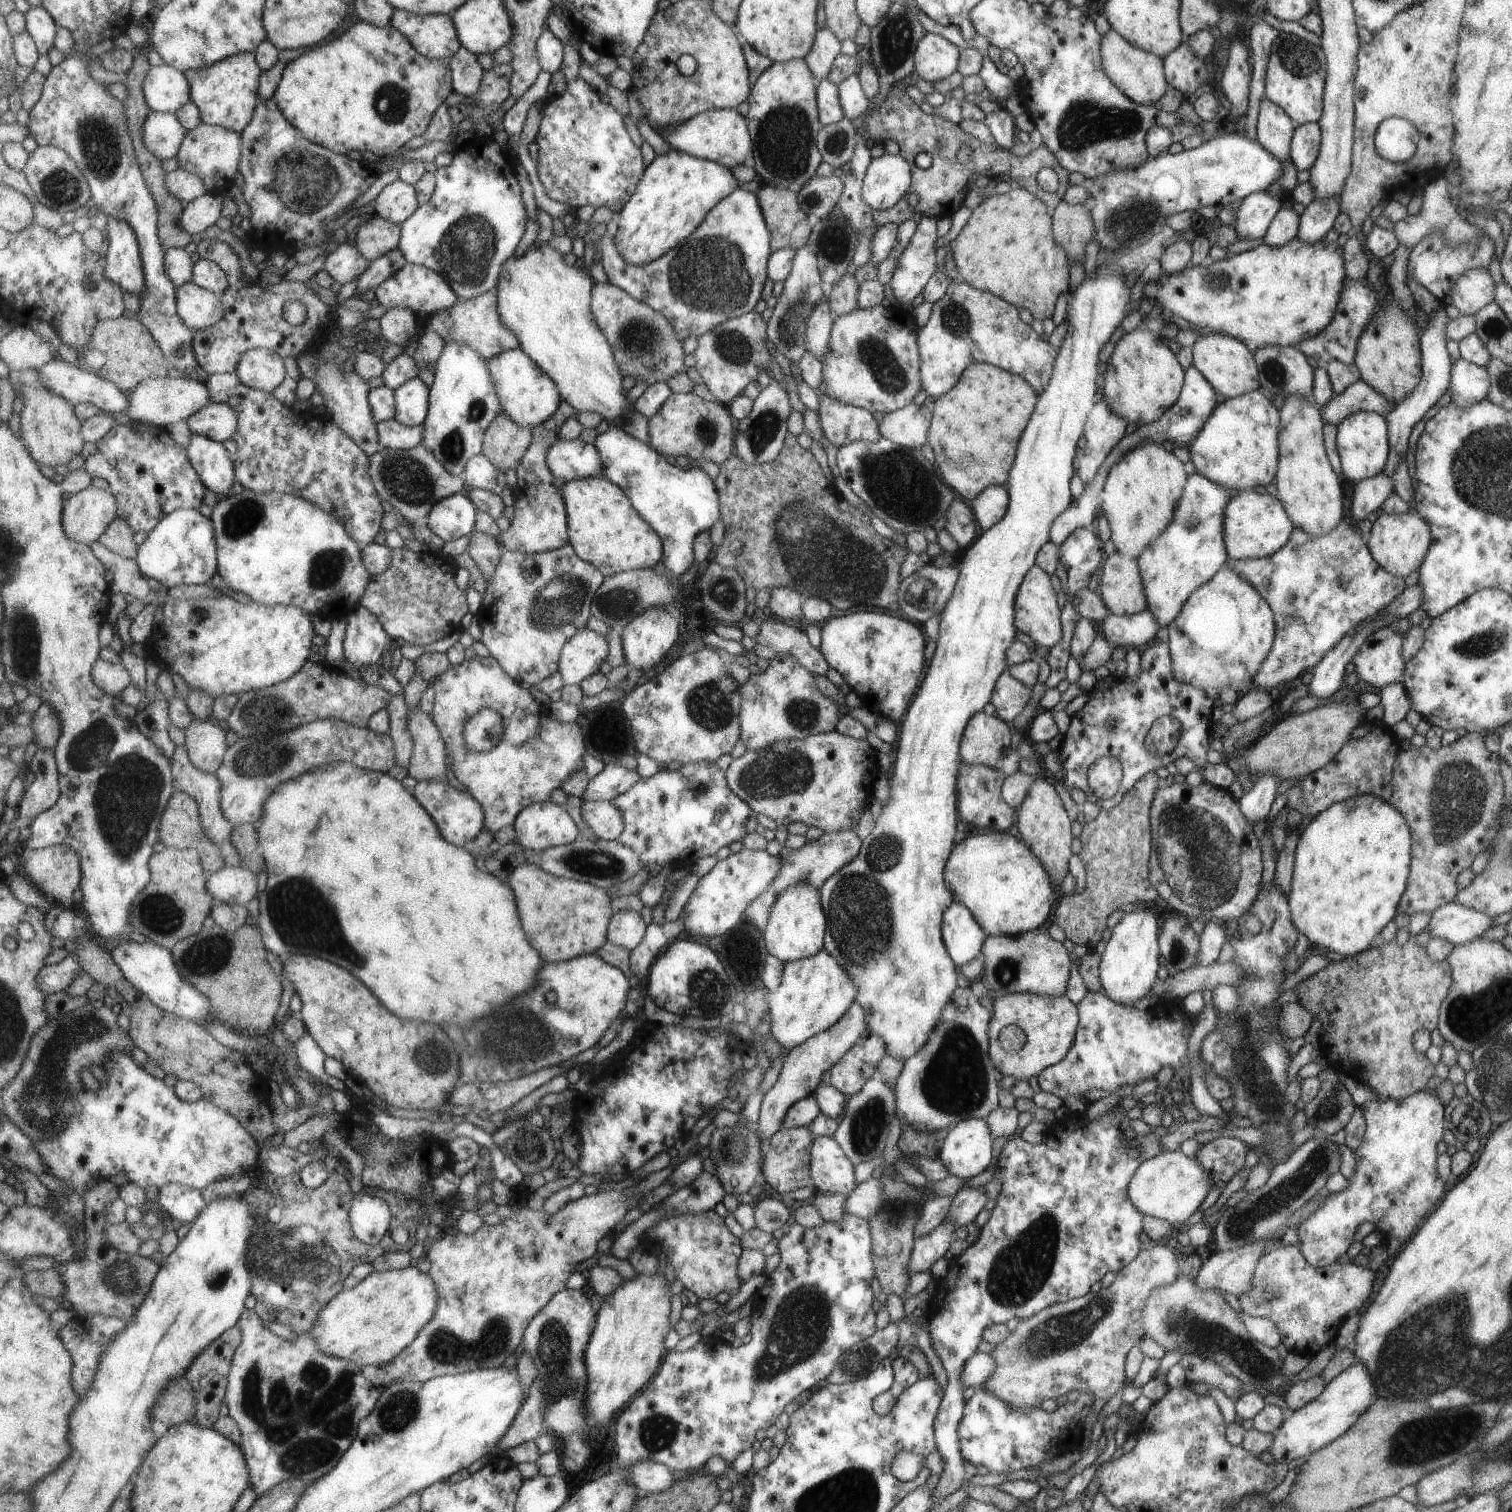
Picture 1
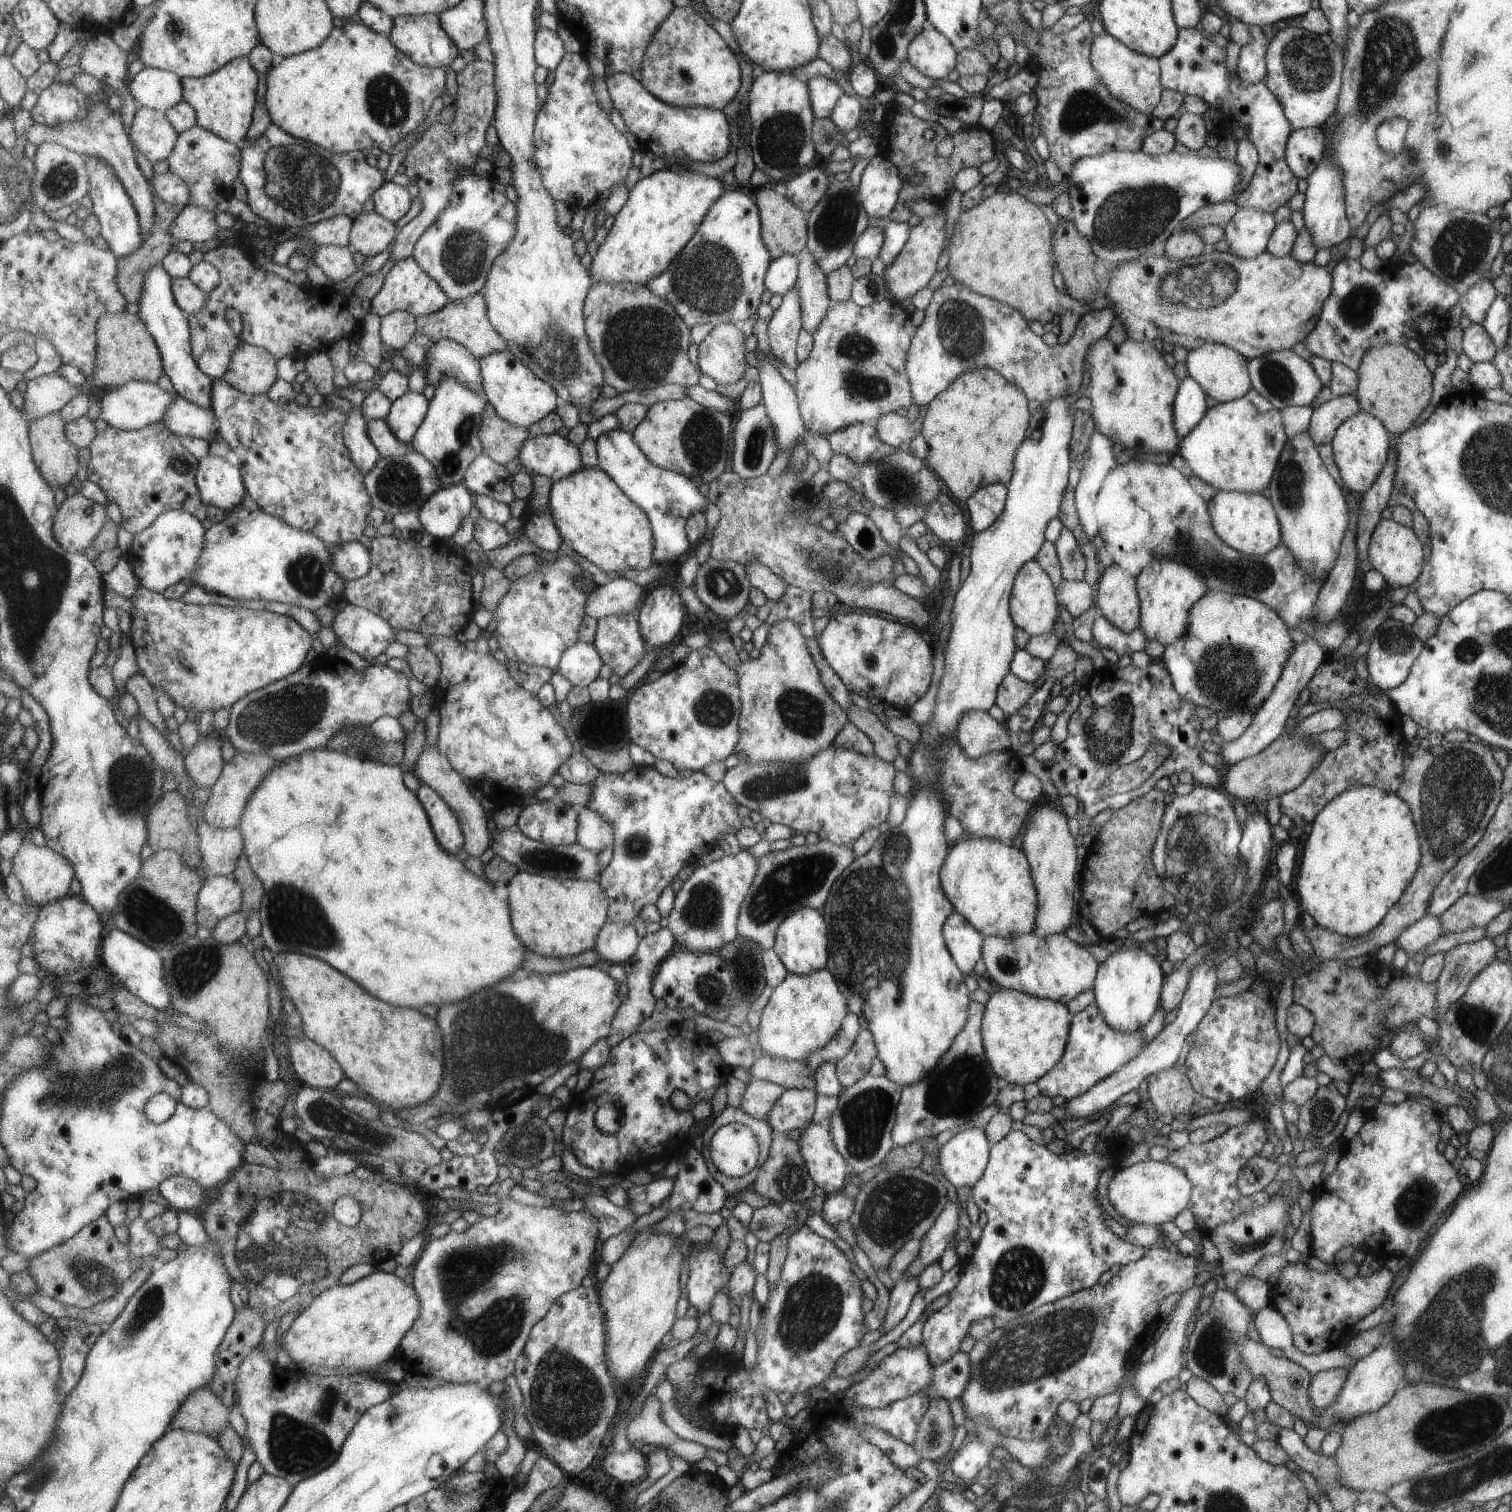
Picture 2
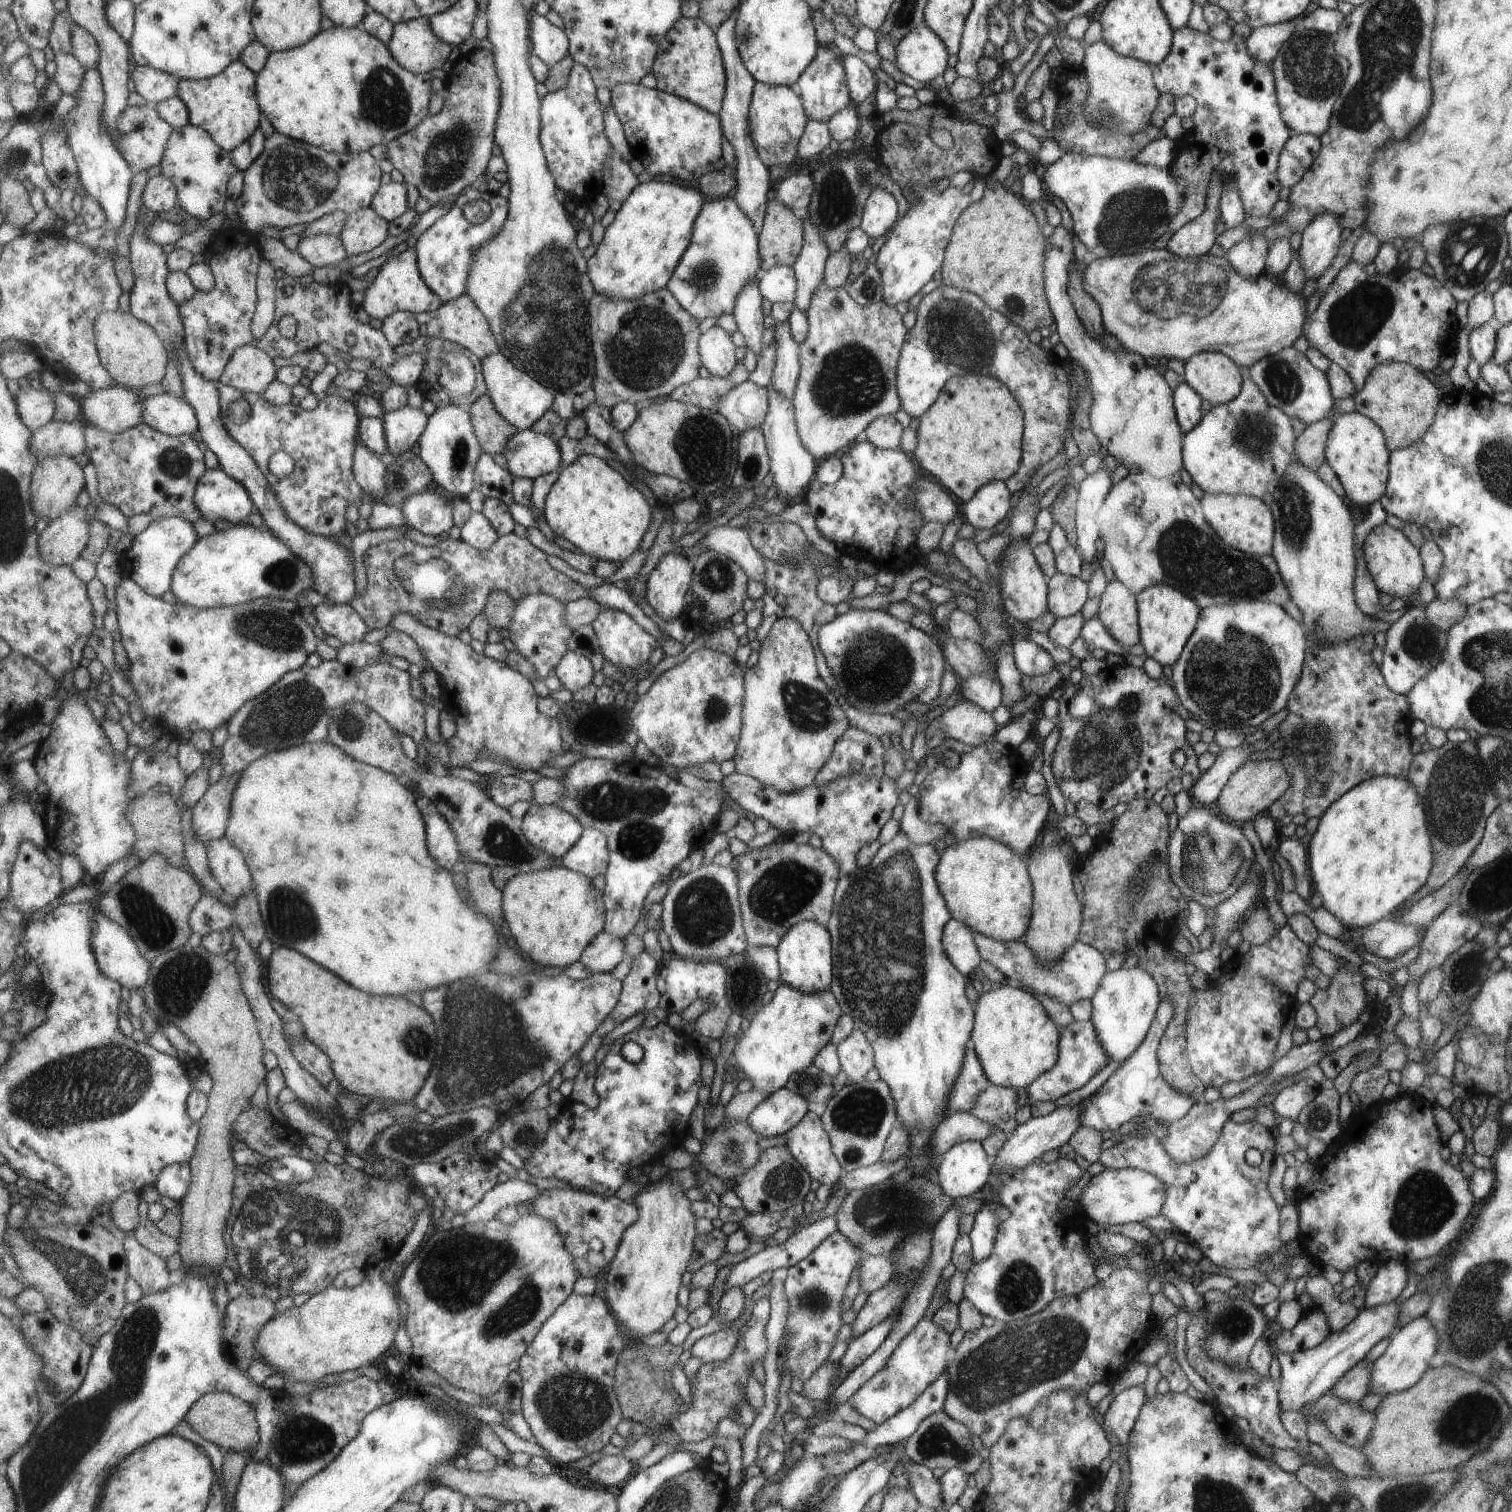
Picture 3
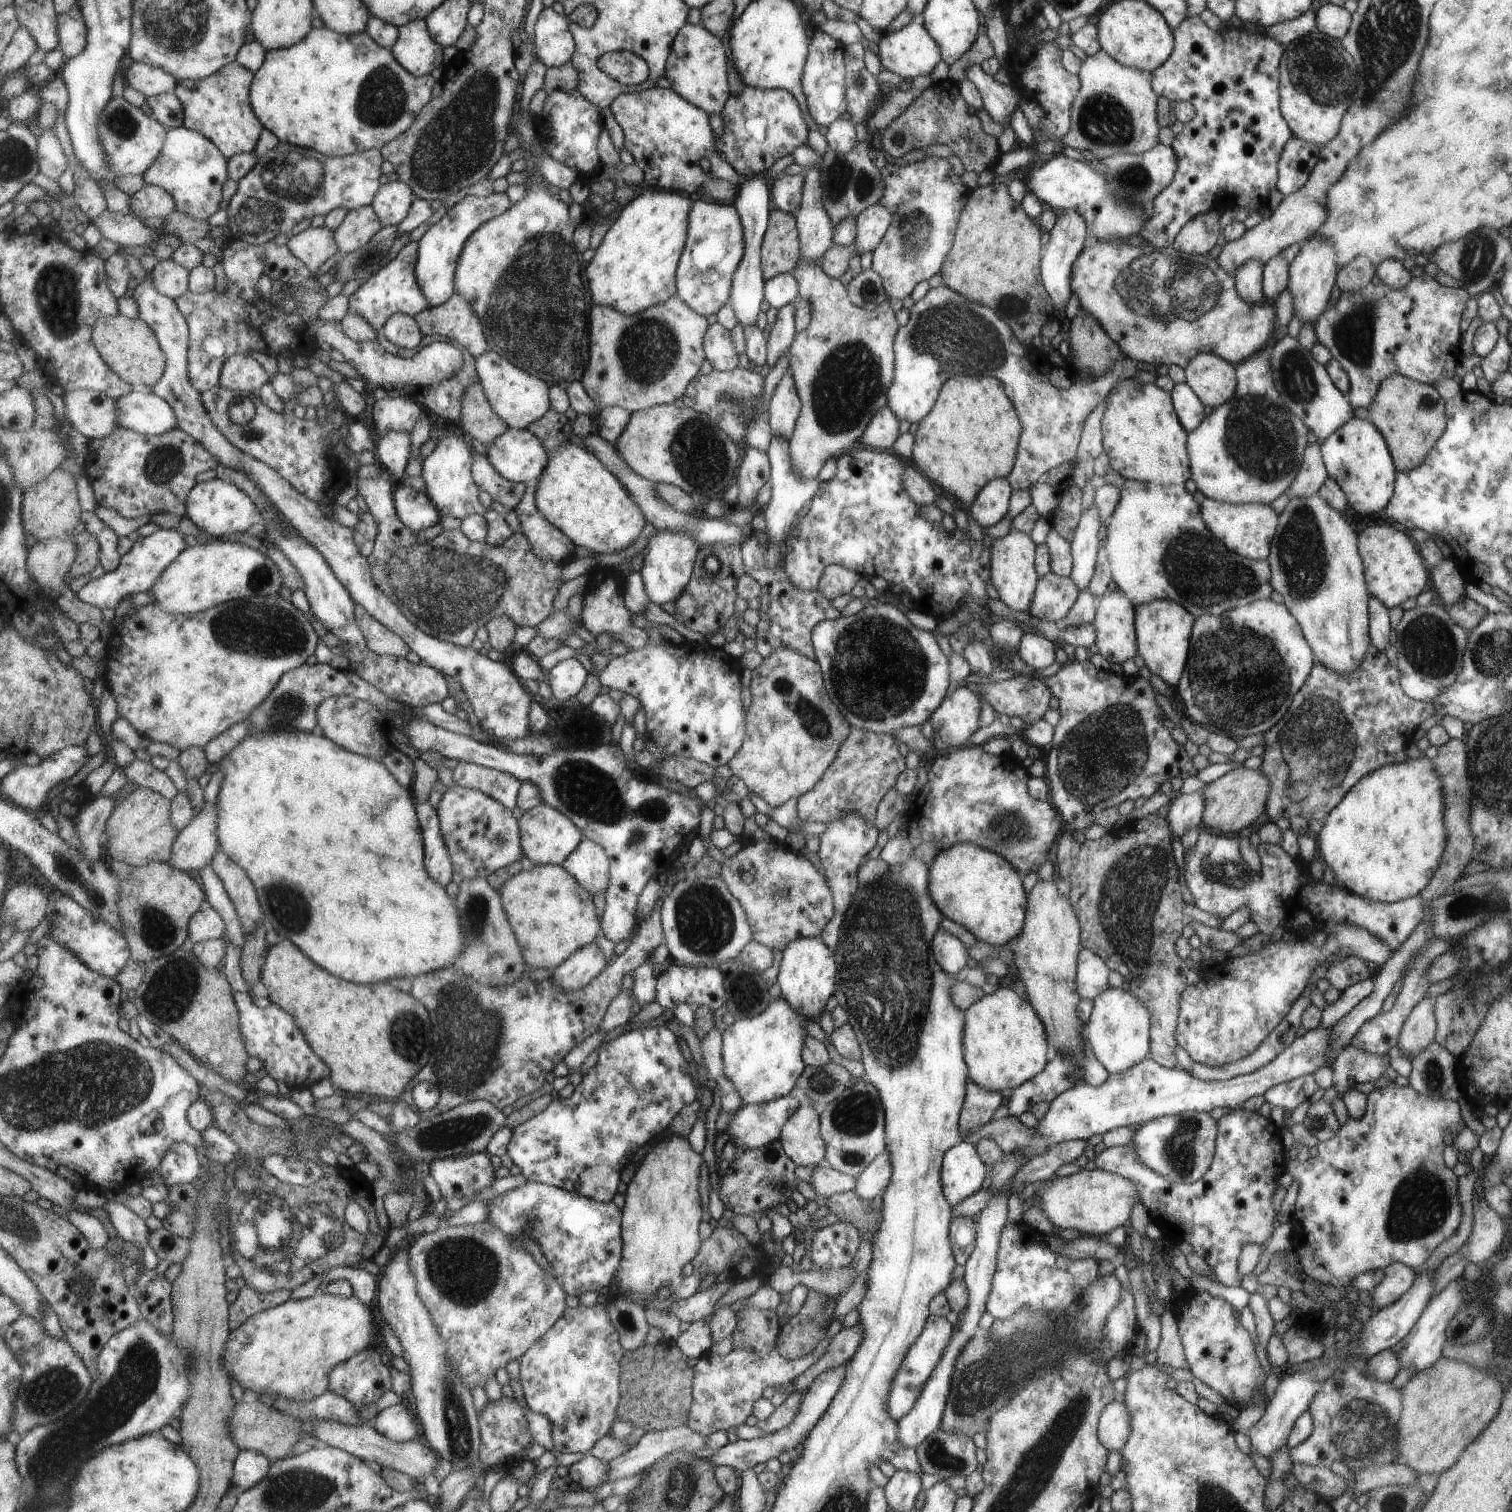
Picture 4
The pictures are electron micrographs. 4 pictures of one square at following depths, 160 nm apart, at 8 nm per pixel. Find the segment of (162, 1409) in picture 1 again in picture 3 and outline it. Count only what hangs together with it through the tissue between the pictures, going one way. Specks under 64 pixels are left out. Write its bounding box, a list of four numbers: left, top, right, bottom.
[184,1391,259,1454]

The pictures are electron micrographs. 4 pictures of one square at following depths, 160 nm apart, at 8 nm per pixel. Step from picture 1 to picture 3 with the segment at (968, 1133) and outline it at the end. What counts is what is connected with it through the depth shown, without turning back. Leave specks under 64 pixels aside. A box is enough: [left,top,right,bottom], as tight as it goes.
[935,1140,989,1198]

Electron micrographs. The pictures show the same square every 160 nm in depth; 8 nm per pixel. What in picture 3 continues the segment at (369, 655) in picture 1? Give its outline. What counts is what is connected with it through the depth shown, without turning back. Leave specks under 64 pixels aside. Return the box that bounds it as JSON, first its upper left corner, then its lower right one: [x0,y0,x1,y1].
[312,603,371,644]

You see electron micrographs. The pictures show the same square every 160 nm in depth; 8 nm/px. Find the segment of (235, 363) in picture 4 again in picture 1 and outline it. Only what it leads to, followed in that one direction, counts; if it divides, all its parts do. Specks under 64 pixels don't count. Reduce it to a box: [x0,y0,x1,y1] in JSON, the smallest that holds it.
[236,347,288,393]

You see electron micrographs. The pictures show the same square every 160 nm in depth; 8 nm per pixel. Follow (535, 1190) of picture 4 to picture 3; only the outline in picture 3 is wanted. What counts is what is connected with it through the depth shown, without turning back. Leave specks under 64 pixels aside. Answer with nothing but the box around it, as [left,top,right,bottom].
[526,1188,641,1278]

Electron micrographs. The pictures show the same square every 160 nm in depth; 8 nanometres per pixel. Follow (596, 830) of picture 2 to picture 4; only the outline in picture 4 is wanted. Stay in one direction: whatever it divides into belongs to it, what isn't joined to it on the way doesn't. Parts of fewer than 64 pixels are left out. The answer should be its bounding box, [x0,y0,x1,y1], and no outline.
[562,838,610,894]

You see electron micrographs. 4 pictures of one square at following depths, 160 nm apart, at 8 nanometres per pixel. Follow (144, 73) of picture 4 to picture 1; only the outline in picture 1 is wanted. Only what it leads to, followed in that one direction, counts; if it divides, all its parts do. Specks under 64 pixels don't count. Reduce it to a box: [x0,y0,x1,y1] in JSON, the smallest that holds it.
[144,63,191,114]

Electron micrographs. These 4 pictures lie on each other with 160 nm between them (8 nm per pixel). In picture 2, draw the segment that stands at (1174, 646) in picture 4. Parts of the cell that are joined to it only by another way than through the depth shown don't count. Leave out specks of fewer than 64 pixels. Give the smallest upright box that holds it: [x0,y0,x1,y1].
[1135,558,1206,648]

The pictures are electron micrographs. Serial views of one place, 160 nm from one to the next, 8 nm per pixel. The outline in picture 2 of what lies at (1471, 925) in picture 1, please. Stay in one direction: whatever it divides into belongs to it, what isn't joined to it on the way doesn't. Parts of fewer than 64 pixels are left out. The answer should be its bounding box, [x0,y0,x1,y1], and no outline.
[1394,914,1442,955]

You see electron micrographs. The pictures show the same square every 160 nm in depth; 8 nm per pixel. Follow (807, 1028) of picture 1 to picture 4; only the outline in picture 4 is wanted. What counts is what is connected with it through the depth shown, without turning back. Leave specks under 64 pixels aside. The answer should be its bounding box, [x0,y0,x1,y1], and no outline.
[721,996,837,1105]

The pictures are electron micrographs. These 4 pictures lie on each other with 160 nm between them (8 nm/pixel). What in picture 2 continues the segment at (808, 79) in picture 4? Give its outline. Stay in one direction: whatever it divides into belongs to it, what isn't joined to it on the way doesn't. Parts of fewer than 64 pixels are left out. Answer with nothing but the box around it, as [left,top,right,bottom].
[805,76,843,119]

